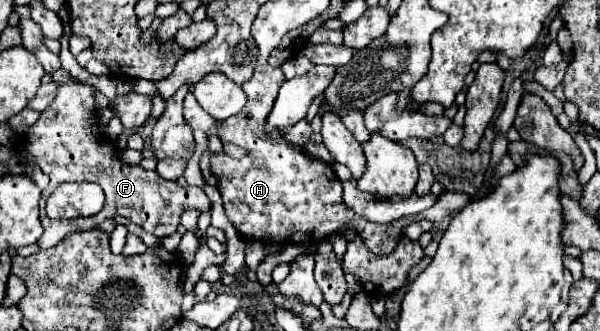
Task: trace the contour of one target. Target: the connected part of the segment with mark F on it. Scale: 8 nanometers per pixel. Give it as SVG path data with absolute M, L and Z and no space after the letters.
M65 68L55 70L55 74L51 74L51 82L57 84L55 98L23 138L27 142L27 150L33 154L41 170L51 178L41 196L41 224L45 232L37 242L39 248L53 248L67 234L79 230L77 220L57 222L45 214L49 194L63 182L95 182L105 192L105 208L91 218L83 218L83 230L91 230L105 218L115 218L121 214L131 218L131 222L141 226L145 232L165 238L177 230L185 208L197 208L199 212L209 212L213 208L211 200L199 186L181 186L177 182L163 180L157 172L143 170L141 166L127 166L119 158L117 146L109 144L109 138L103 138L101 130L97 128L97 88L93 84L73 78Z

